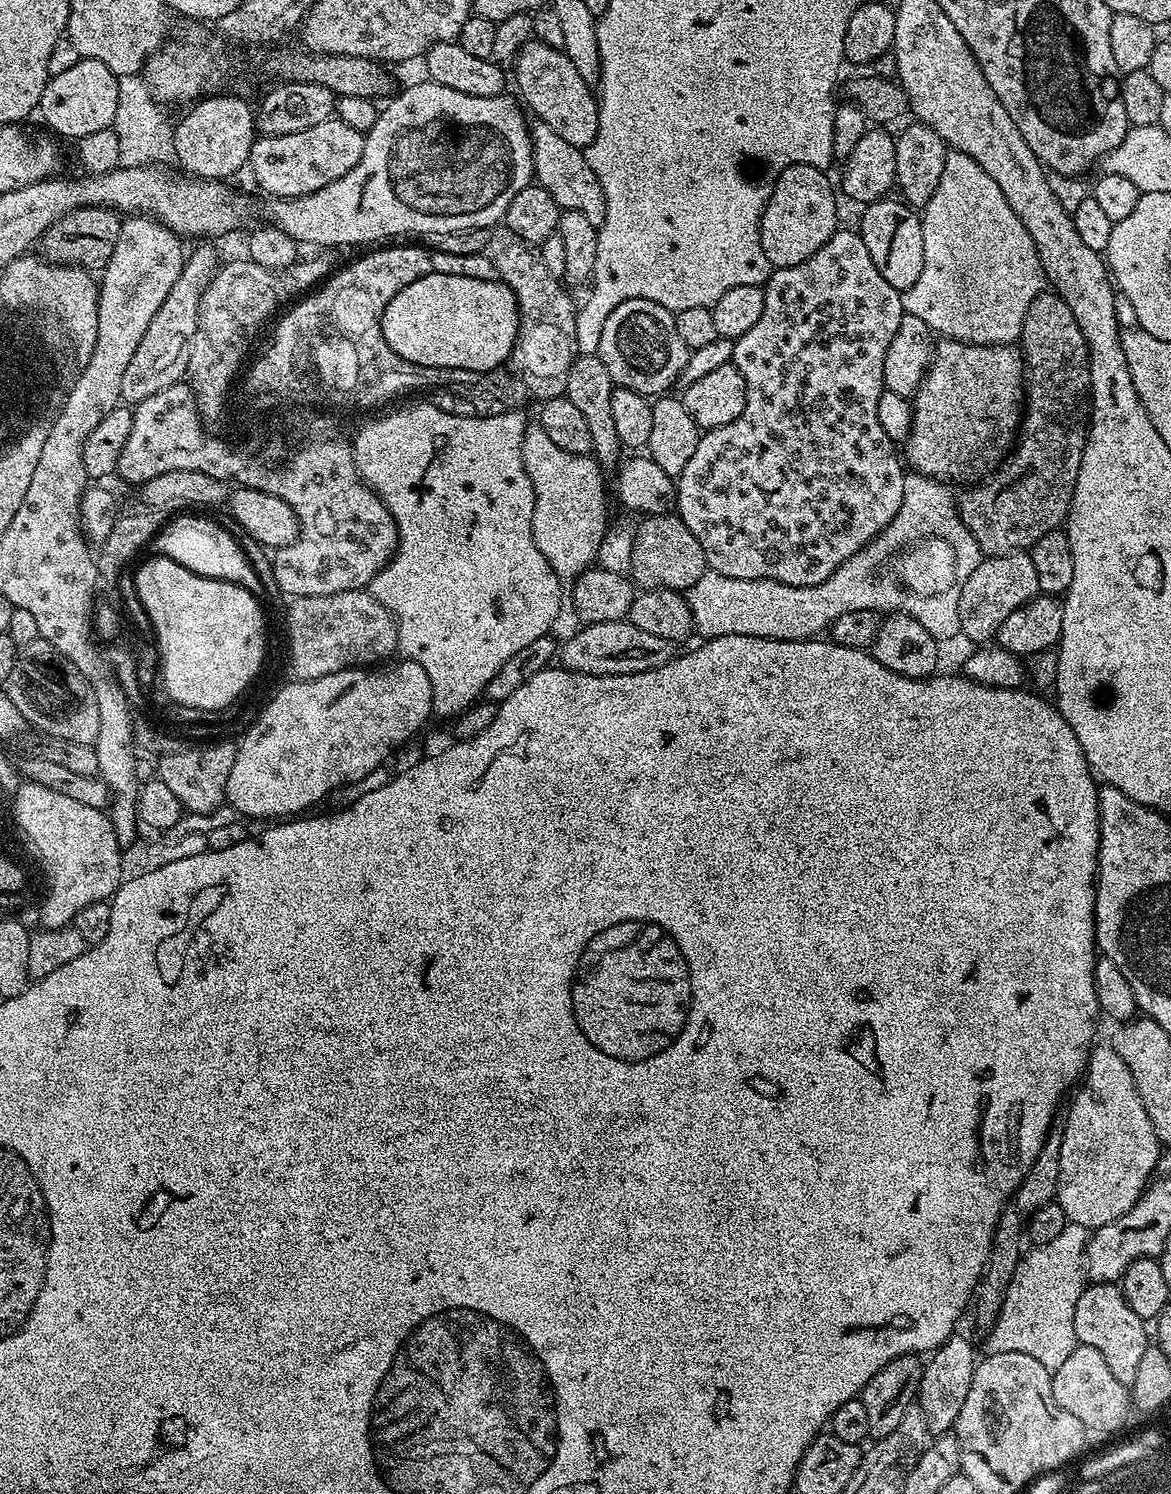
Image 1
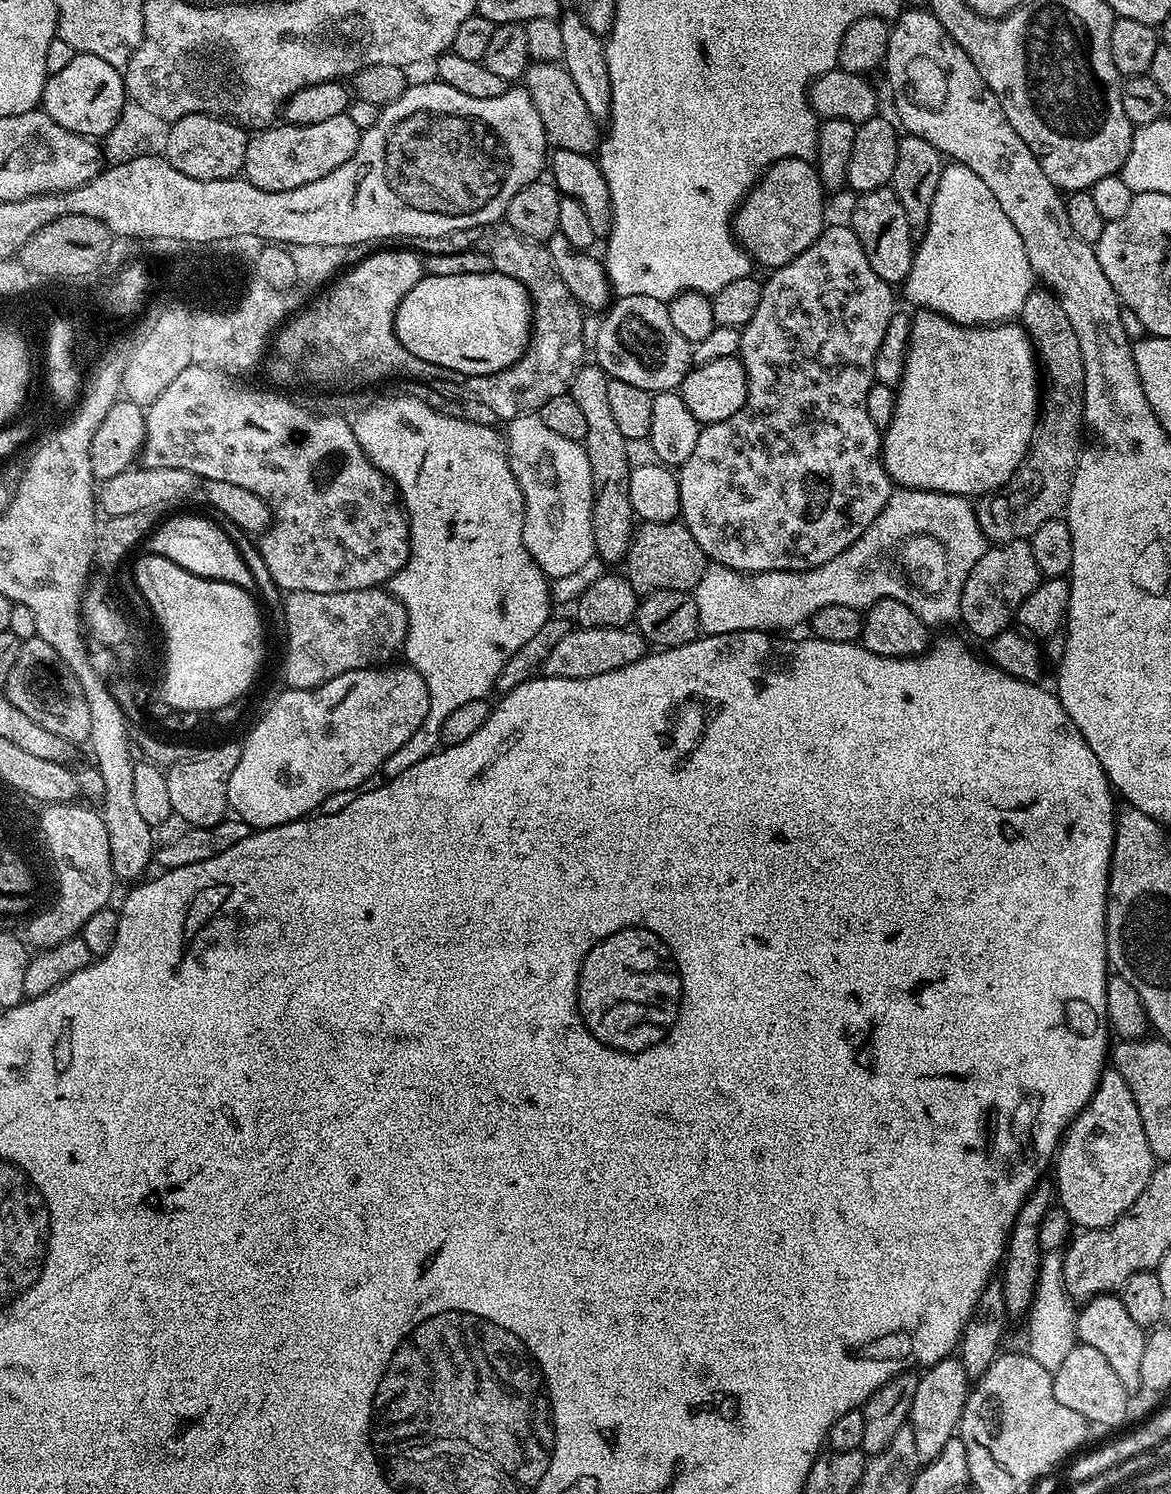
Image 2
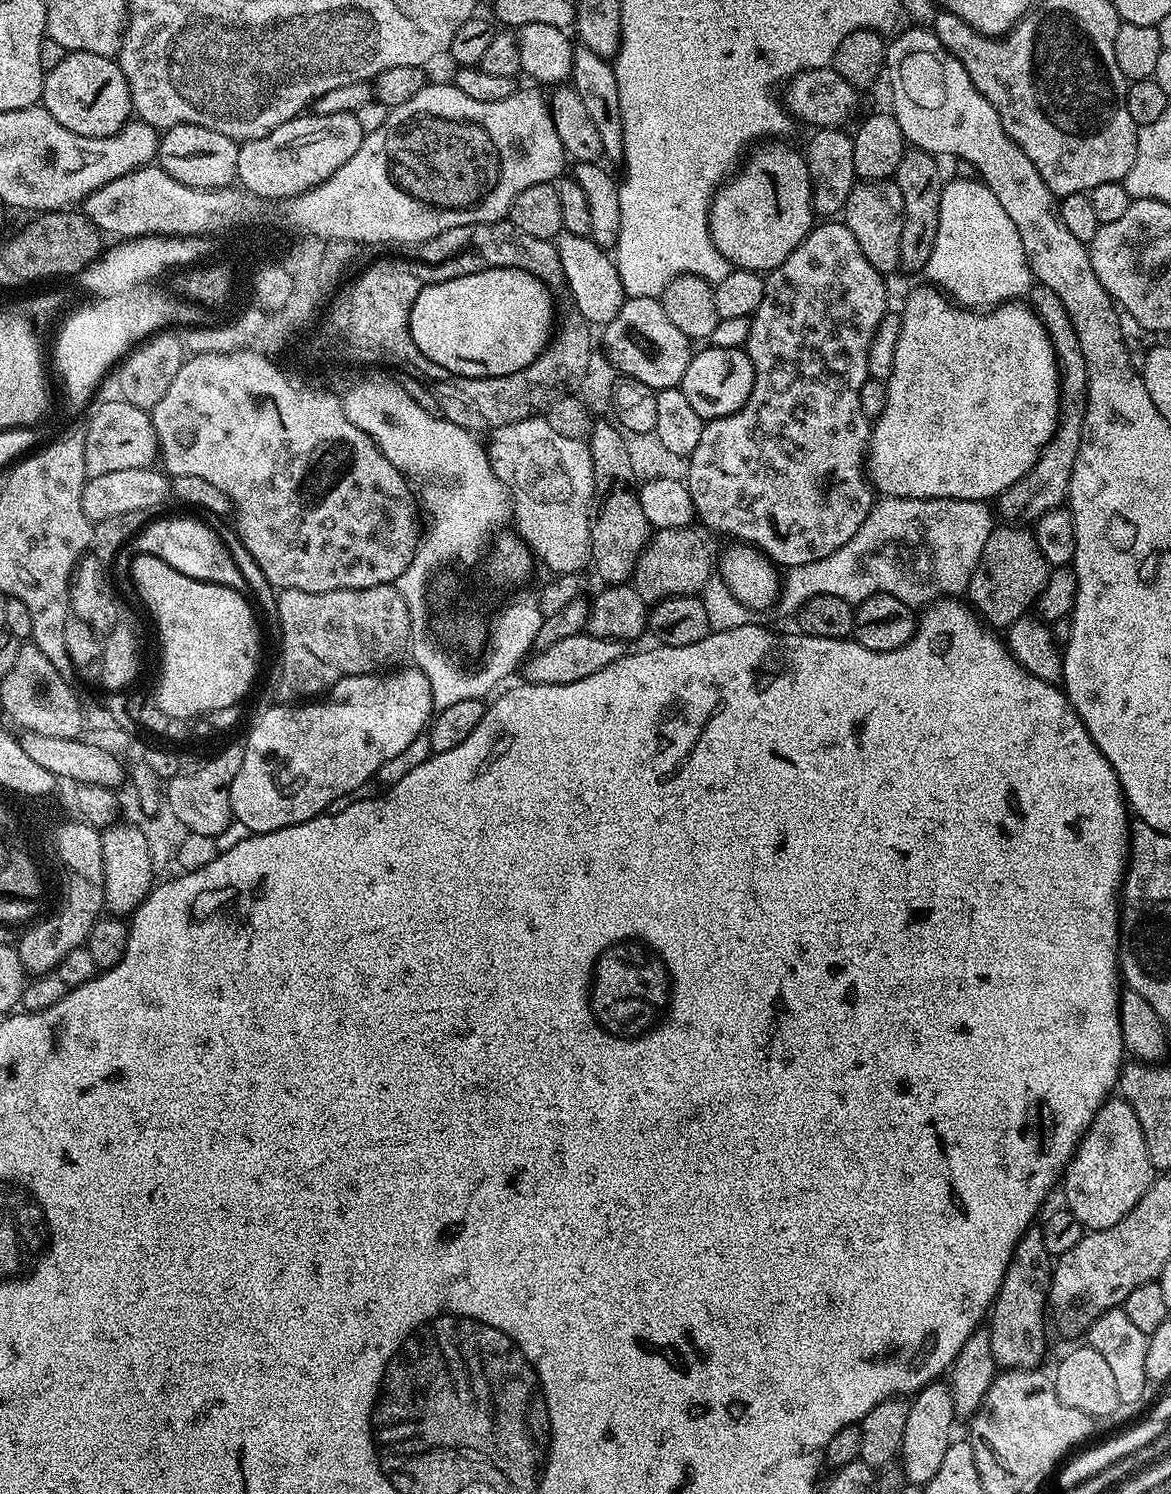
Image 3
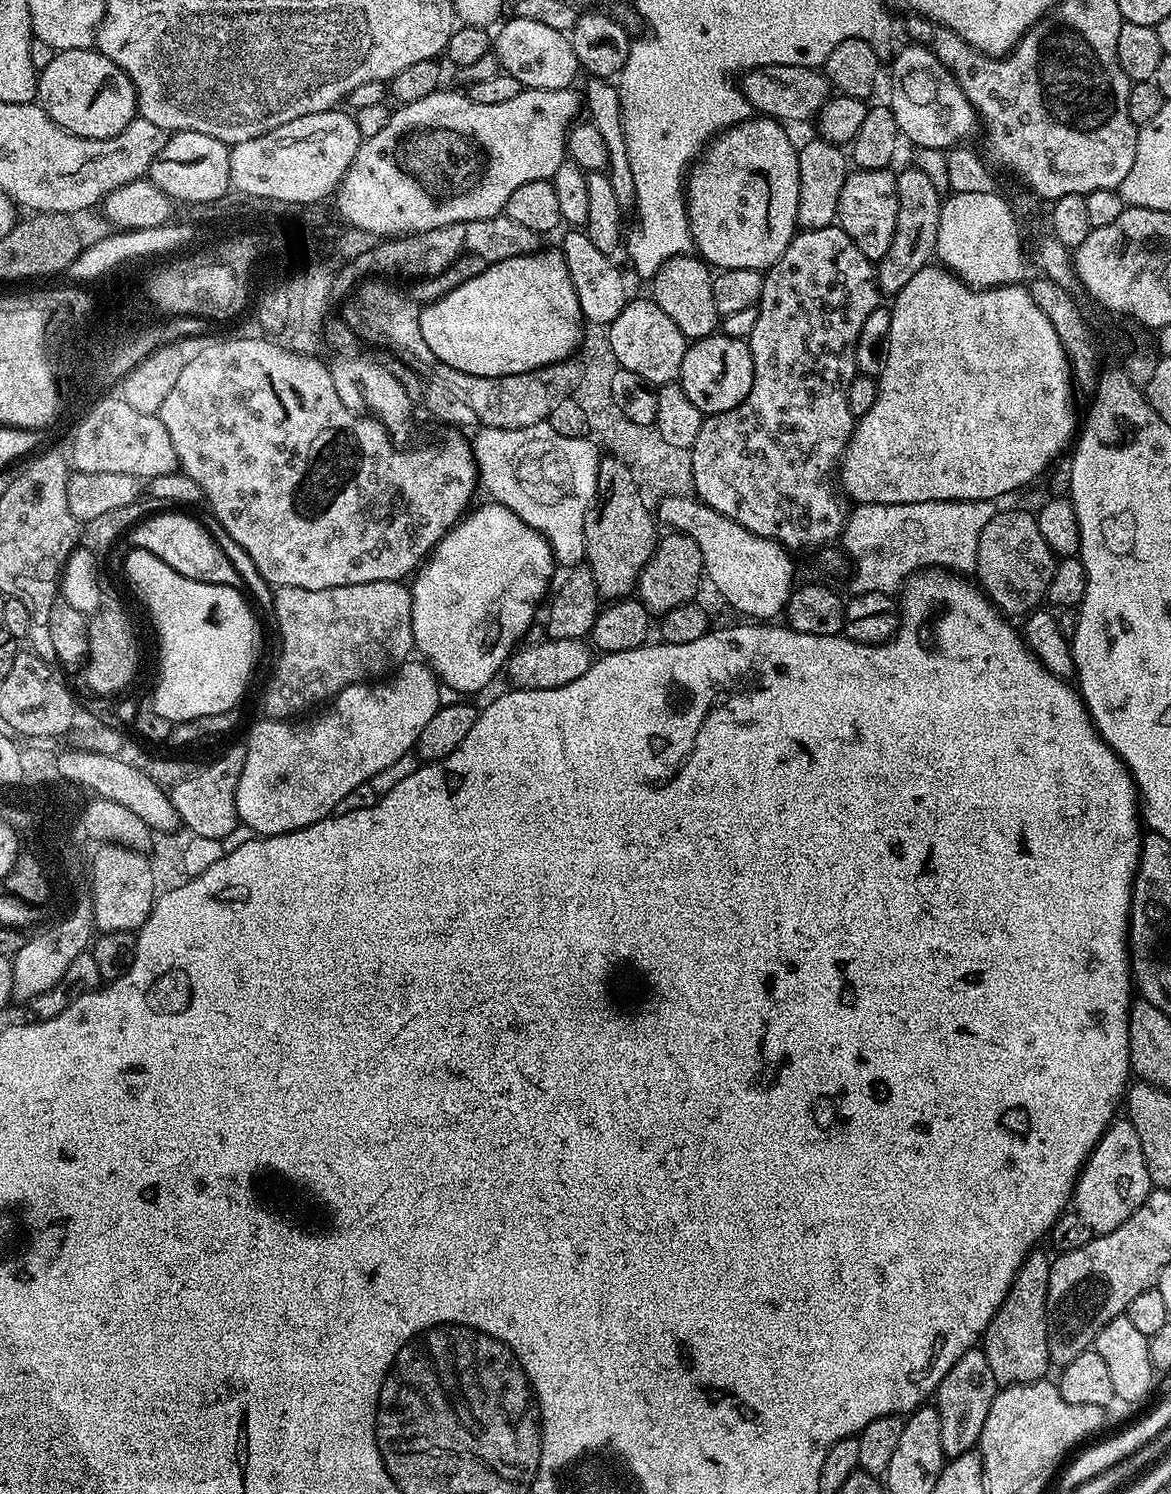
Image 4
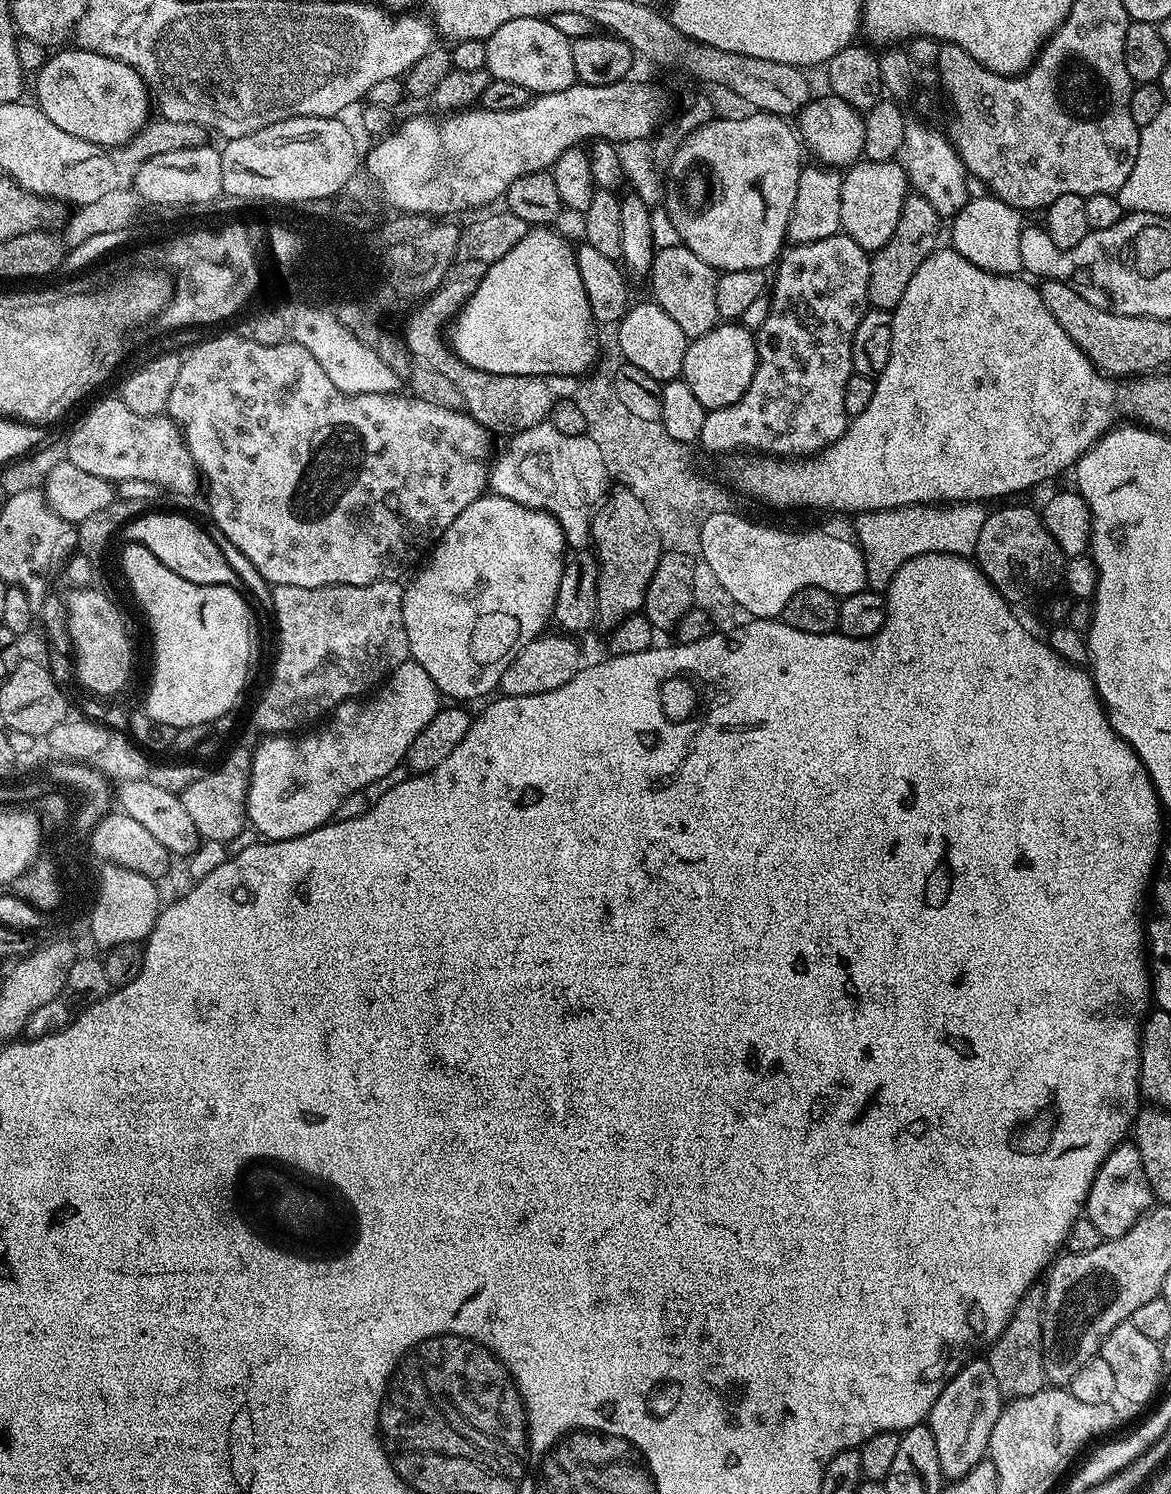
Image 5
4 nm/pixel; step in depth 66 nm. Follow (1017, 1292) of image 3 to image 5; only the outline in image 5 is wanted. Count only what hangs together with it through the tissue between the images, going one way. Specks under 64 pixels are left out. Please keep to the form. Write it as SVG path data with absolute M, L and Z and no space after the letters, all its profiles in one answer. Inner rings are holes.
M1033 1286L1028 1289L1010 1322L1002 1330L1002 1334L987 1349L986 1359L993 1370L998 1390L1004 1398L1017 1400L1030 1394L1038 1394L1046 1386L1042 1370L1042 1314L1044 1313L1043 1287Z

